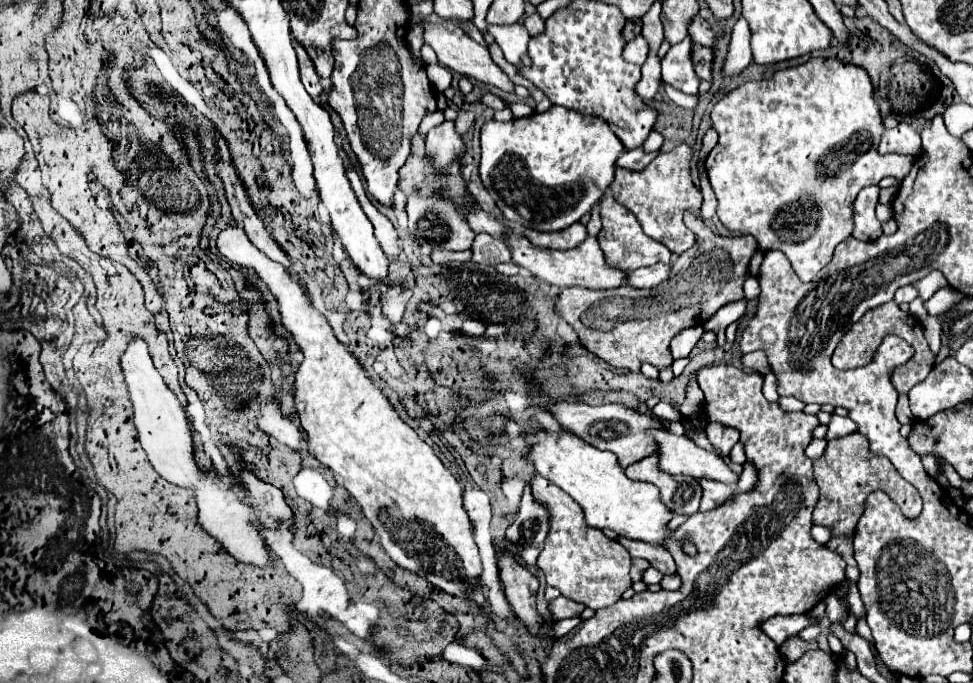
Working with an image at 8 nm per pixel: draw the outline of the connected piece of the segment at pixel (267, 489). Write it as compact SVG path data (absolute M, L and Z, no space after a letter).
M134 336L130 340L130 344L120 356L120 366L134 408L134 426L138 430L140 444L150 464L156 468L156 472L164 480L194 492L196 506L200 510L198 514L200 524L212 538L216 538L216 542L224 552L232 554L232 558L236 558L238 562L246 562L256 568L274 568L274 560L268 556L270 548L266 544L268 530L264 528L264 518L270 518L276 524L276 528L292 530L294 512L284 502L284 494L276 486L256 478L256 474L248 470L248 464L238 452L234 454L238 462L238 470L234 474L236 480L234 486L226 484L214 466L204 470L198 464L194 432L190 428L188 416L182 404L178 402L178 398L174 396L174 392L160 376L158 368L154 366L144 338Z

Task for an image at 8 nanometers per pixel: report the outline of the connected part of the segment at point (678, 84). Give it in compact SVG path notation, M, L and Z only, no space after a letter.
M684 38L680 44L672 46L666 56L662 58L662 82L684 92L684 94L698 94L698 76L692 70L690 60L690 38Z

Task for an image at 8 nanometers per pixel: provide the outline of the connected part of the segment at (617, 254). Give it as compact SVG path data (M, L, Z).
M608 190L604 192L600 206L602 206L602 210L600 210L602 230L598 234L598 242L600 242L600 248L604 250L604 258L606 258L608 266L614 266L618 270L630 270L628 266L652 266L652 264L658 264L658 262L660 264L670 262L670 256L672 256L670 250L664 244L648 238L642 232L636 216L628 208L624 208L622 204L618 204Z

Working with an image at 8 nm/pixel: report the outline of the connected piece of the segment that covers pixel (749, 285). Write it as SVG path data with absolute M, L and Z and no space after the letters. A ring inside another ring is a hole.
M748 274L743 283L743 290L747 301L757 299L760 294L758 281L752 275Z

